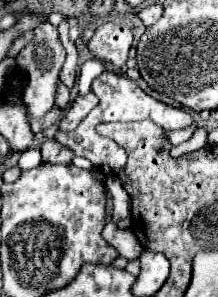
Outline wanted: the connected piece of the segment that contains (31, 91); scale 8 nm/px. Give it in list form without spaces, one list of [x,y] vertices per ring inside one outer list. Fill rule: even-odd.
[[[48,21],[38,25],[34,29],[36,37],[30,45],[26,45],[20,55],[18,55],[18,67],[22,67],[26,73],[28,73],[28,85],[24,87],[24,105],[26,105],[26,113],[28,117],[44,117],[52,107],[54,107],[54,95],[56,95],[56,89],[58,89],[58,83],[60,83],[60,69],[64,65],[64,59],[66,59],[66,51],[60,43],[60,37],[58,37],[58,31],[54,25],[50,25]]]

